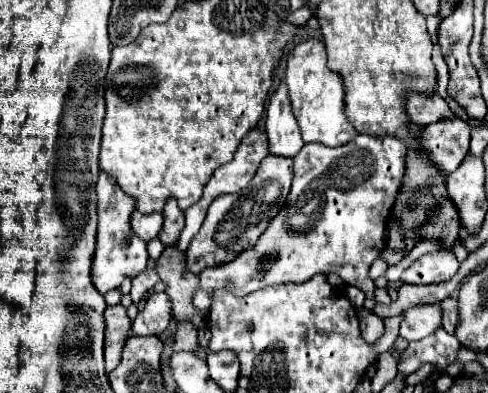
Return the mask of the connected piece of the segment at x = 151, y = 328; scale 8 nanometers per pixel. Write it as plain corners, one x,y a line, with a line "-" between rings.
153,293
145,307
139,311
135,323
133,323
133,333
135,335
161,335
165,327
171,321
171,303
169,297
161,293

